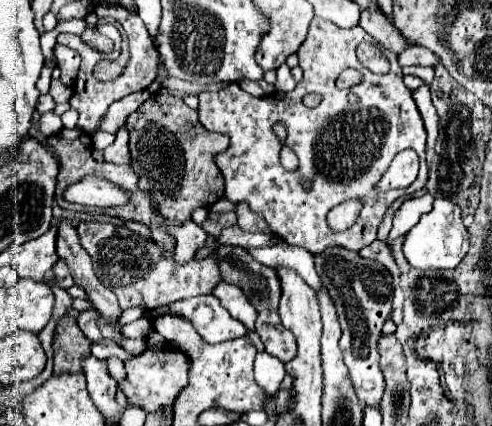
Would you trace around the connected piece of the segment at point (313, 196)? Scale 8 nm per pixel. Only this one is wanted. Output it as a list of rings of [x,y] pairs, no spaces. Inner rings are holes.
[[[314,18],[306,40],[296,54],[300,68],[304,68],[304,78],[292,92],[274,92],[270,96],[256,98],[244,92],[240,84],[232,82],[218,92],[198,94],[198,116],[206,130],[222,132],[230,138],[228,150],[216,156],[216,164],[226,180],[224,196],[228,200],[234,204],[246,202],[252,212],[264,216],[266,224],[278,238],[288,244],[302,246],[312,254],[318,254],[328,246],[344,246],[358,252],[376,240],[376,230],[388,204],[426,186],[428,166],[424,122],[412,98],[412,90],[402,82],[397,54],[366,36],[360,26],[338,28],[328,20]],[[360,42],[372,42],[380,48],[390,62],[388,74],[372,74],[358,62],[355,50]],[[346,68],[362,72],[364,78],[360,84],[352,86],[352,90],[336,90],[336,78]],[[308,92],[322,96],[322,102],[316,108],[302,104],[302,98]],[[350,92],[360,98],[356,104],[348,102]],[[278,120],[286,124],[286,146],[298,154],[300,166],[296,172],[286,172],[280,164],[278,154],[282,144],[272,130]],[[406,148],[412,148],[420,158],[420,172],[414,184],[406,190],[372,192],[380,176],[388,170],[392,158]],[[302,178],[312,180],[310,190],[304,190]],[[358,196],[364,198],[364,208],[356,224],[342,234],[334,234],[326,224],[326,214],[342,200]]]

